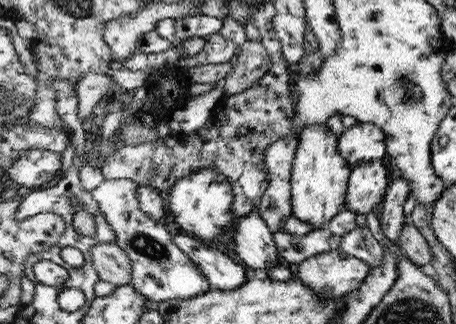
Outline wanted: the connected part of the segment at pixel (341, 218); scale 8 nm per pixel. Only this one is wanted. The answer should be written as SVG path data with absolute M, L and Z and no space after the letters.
M346 202L337 216L321 229L315 229L305 235L276 232L276 248L282 263L292 266L309 257L339 249L343 235L357 227L357 215L349 209Z

